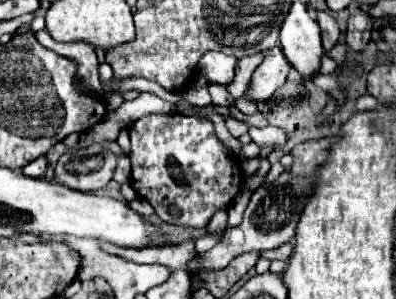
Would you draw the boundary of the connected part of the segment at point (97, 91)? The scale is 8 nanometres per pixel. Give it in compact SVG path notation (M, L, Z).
M41 30L35 34L35 38L39 40L41 46L53 50L55 54L71 60L77 64L77 76L81 80L81 84L85 86L85 90L93 96L103 98L103 84L99 82L99 74L97 74L97 56L95 50L89 44L63 44L63 42L55 42L51 38L51 34L47 30Z

